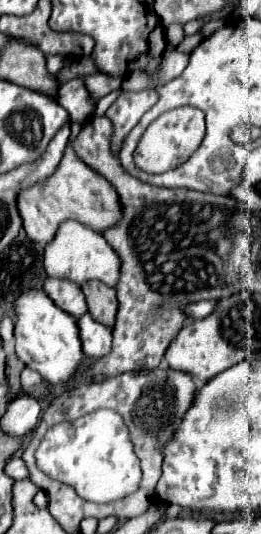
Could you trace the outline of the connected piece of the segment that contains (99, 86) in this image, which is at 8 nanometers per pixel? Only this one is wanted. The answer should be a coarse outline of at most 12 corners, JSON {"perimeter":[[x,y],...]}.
{"perimeter":[[102,73],[84,77],[92,99],[98,101],[121,87],[123,77]]}

